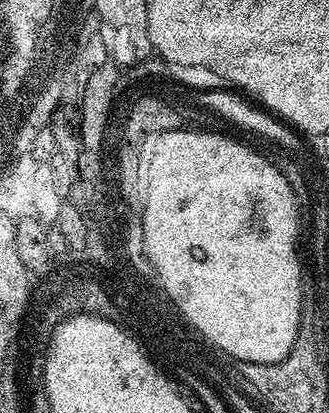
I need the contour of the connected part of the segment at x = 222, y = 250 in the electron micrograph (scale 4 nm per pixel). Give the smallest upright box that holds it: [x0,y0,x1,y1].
[142,128,297,364]

